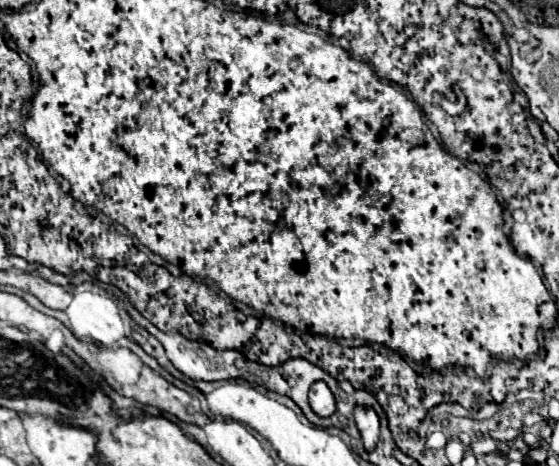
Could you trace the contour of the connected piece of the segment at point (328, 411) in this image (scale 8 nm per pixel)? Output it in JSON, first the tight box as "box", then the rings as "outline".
{"box":[310,382,336,416],"outline":[[[314,382],[310,388],[310,406],[318,416],[332,416],[336,410],[334,394],[324,382]]]}

